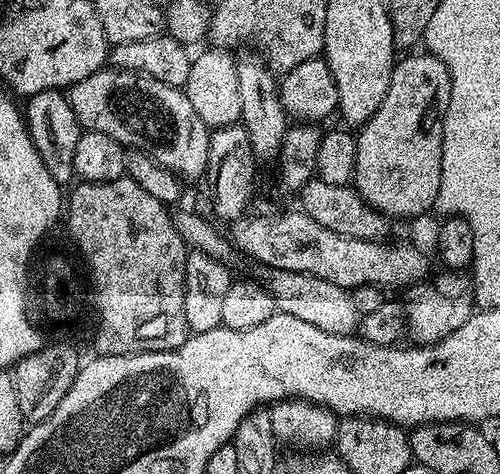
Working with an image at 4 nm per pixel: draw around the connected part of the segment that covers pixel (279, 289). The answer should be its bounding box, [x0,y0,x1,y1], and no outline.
[252,263,359,335]

